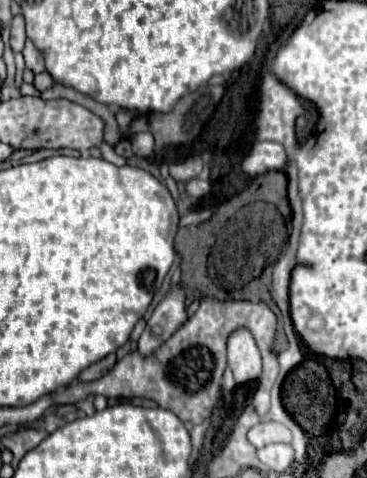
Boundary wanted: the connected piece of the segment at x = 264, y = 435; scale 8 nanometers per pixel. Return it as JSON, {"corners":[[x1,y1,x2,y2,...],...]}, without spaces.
{"corners":[[264,421,264,423,258,423,256,427,252,427,248,431,248,441,254,447,264,447,268,443,290,443,292,433,282,423]]}

